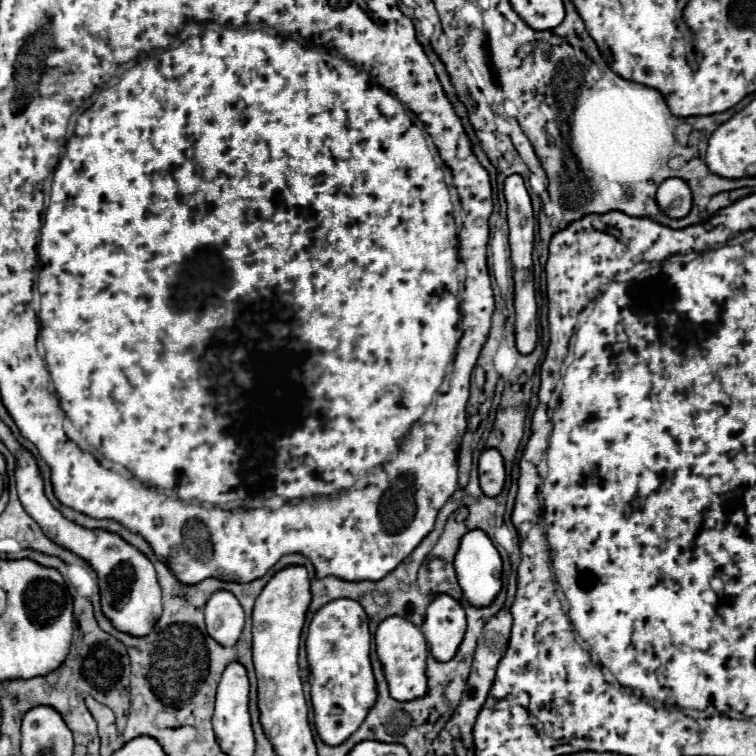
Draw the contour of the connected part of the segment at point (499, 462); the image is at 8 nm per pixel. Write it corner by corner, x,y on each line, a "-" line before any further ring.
488,448
482,452
480,462
478,462
478,472
480,472
480,488
484,490
486,496
498,496
504,488
506,480
506,470
504,470
504,460
498,450

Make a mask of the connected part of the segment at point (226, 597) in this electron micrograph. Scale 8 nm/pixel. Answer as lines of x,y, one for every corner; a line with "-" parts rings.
214,592
204,610
208,634
224,646
236,644
244,628
244,610
234,594

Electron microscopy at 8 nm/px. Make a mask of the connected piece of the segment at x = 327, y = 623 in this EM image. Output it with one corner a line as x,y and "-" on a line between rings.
348,598
332,600
322,606
308,626
306,654
310,664
314,724
318,736
328,746
348,740
376,702
376,682
370,661
371,641
364,608

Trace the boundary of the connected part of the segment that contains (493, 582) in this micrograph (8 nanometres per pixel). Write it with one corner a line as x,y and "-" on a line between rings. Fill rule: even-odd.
472,530
462,538
456,560
454,560
454,568
458,574
458,584
462,588
462,594
466,596
466,600
472,606
476,606
476,608
490,606
494,602
494,598
500,594
500,590
502,590
502,560
500,560
496,546
482,530

